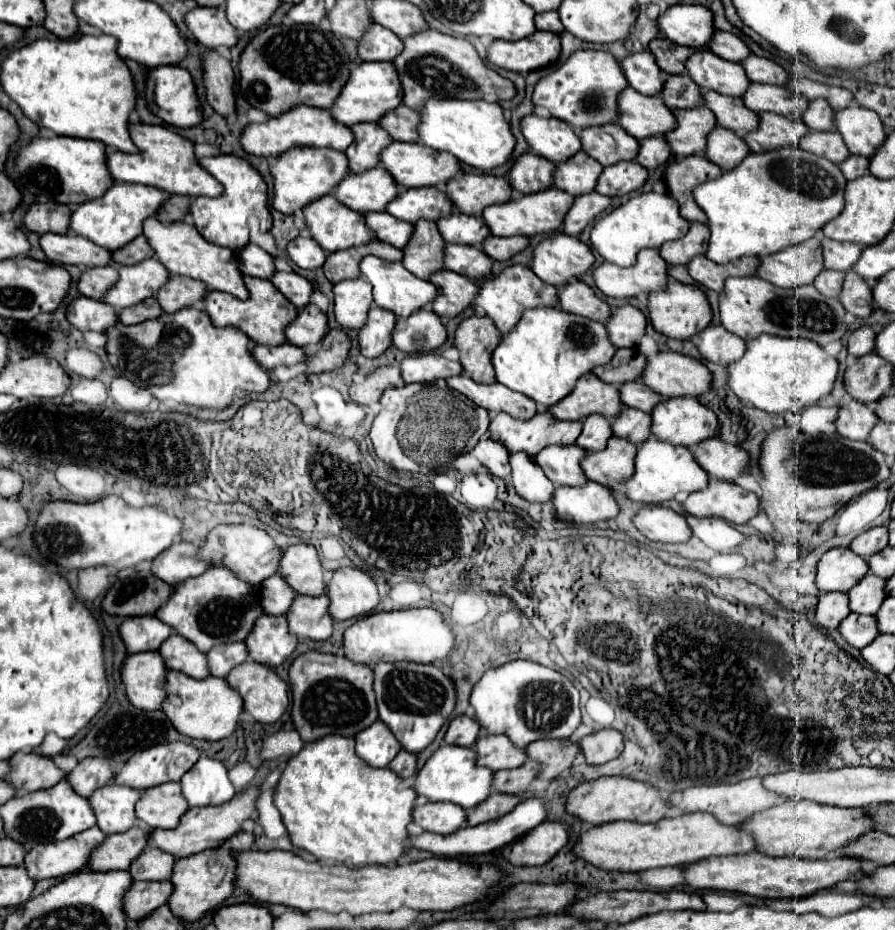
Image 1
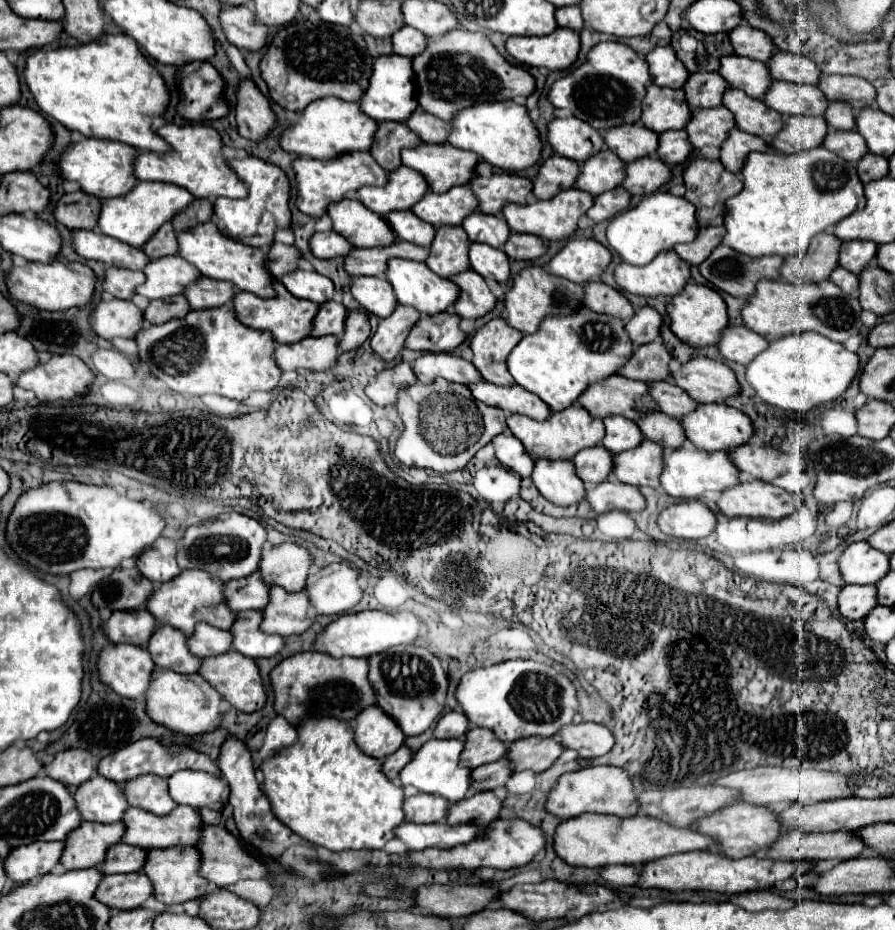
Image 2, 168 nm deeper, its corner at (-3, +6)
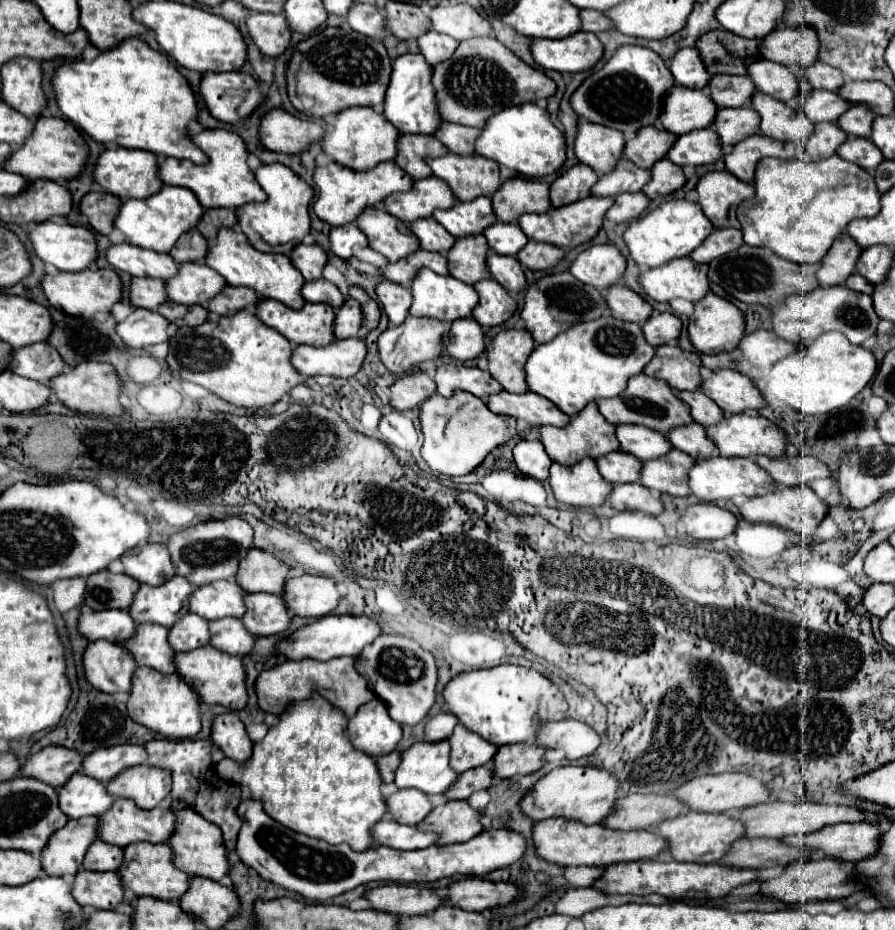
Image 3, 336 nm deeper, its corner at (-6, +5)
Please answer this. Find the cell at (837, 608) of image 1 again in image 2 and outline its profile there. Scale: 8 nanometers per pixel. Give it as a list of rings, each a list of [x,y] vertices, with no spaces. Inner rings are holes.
[[[847,584],[839,594],[839,612],[849,620],[863,620],[865,614],[869,614],[869,610],[873,610],[877,604],[875,586]]]

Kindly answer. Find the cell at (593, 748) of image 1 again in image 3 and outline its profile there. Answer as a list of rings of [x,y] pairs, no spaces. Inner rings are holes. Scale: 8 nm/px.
[[[562,719],[548,723],[538,735],[538,745],[548,749],[562,749],[570,761],[592,755],[600,747],[600,735],[582,721]]]

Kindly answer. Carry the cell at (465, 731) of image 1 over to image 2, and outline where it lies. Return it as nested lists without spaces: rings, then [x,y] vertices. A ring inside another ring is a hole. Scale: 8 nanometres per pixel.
[[[447,712],[439,718],[433,738],[463,738],[469,728],[469,720],[465,718],[463,712]]]

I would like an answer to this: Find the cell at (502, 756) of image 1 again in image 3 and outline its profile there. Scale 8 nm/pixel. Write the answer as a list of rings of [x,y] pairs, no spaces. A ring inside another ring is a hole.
[[[462,723],[456,725],[454,733],[448,739],[452,743],[452,769],[464,773],[468,769],[486,765],[494,759],[498,747],[482,739],[480,735],[468,731]]]

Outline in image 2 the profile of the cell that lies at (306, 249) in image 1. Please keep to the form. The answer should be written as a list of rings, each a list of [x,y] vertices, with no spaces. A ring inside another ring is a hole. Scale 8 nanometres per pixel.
[[[335,230],[315,232],[311,238],[311,250],[317,258],[337,258],[349,254],[351,242],[345,236],[335,234]]]

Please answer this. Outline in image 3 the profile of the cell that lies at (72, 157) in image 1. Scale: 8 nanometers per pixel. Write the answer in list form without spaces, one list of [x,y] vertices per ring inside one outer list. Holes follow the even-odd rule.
[[[122,147],[106,149],[98,155],[92,177],[100,187],[120,199],[144,199],[146,195],[154,195],[162,187],[162,181],[158,179],[158,157],[150,151],[128,151]]]

